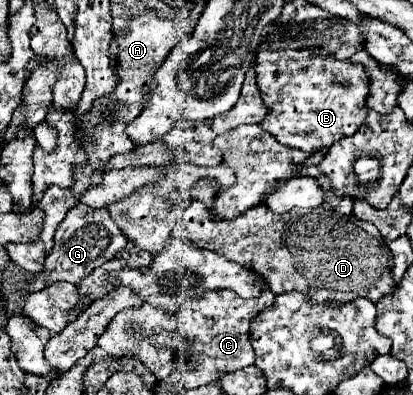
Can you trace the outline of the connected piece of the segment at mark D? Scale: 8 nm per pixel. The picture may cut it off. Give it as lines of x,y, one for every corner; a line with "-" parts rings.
193,199
193,203
185,209
183,219
175,225
173,237
183,237
193,241
201,249
215,251
219,255
225,255
229,261
235,261
243,265
245,269
257,273
263,277
271,291
275,295
285,291
299,291
303,293
313,305
325,305
325,303
349,303
357,297
365,297
371,303
377,303
379,299
391,295
397,287
397,283
391,277
391,251
381,237
381,233
369,225
367,221
355,219
353,215
341,215
337,211
325,211
325,209
291,209
283,215
273,213
267,205
257,205
247,209
243,215
239,215
233,221
215,221
209,215
209,209
205,203

